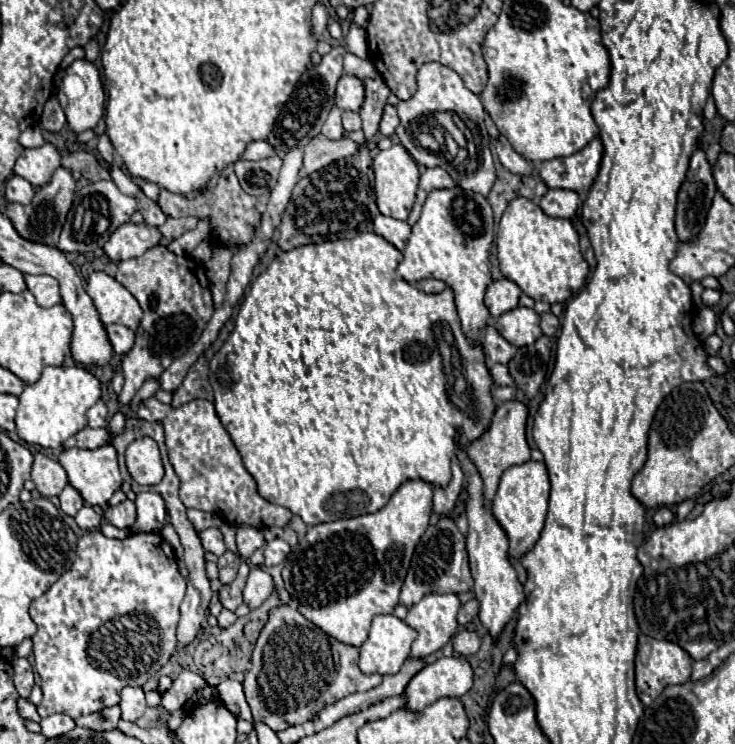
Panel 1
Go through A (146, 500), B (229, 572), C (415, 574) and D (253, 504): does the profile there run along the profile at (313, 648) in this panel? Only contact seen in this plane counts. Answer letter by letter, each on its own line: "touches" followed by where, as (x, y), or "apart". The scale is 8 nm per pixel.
A: apart
B: apart
C: apart
D: apart

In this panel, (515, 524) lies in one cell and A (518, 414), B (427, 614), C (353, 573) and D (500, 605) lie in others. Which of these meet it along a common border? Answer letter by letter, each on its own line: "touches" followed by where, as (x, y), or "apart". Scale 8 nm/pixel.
A: touches (501, 476)
B: apart
C: apart
D: touches (503, 531)

